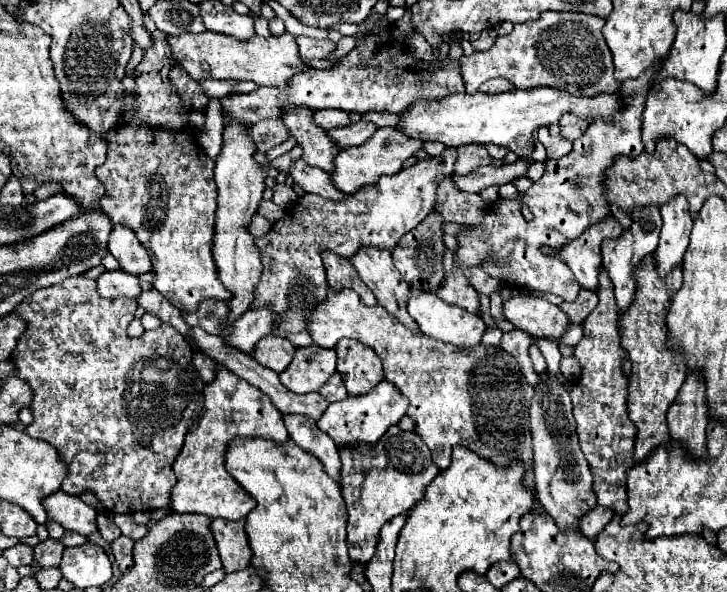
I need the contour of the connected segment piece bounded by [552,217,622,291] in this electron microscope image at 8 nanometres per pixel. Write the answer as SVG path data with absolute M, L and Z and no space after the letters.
M614 217L588 227L578 239L560 249L552 249L552 255L562 259L582 289L598 291L600 275L600 245L604 239L616 239L622 235L622 227Z

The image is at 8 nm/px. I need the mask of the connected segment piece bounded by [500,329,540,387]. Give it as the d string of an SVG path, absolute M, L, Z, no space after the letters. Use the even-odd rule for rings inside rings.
M514 329L514 331L504 333L502 335L502 343L500 343L500 347L504 351L508 351L510 355L516 357L516 361L522 367L522 373L528 379L528 383L532 387L536 387L540 383L540 376L536 375L536 371L532 369L532 361L530 359L530 353L528 353L530 345L532 345L532 335L528 335L522 329Z

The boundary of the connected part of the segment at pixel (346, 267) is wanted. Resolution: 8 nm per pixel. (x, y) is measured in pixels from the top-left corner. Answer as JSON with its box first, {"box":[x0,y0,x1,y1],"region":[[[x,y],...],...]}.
{"box":[322,251,376,307],"region":[[[326,251],[326,253],[322,253],[322,261],[324,261],[324,267],[326,267],[328,285],[334,291],[336,289],[340,291],[344,287],[350,287],[350,289],[356,289],[360,293],[364,305],[368,305],[368,307],[374,307],[376,305],[376,297],[362,285],[356,269],[350,265],[348,259],[342,259],[334,251]]]}

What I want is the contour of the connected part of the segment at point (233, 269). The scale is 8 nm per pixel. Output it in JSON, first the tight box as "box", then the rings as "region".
{"box":[212,123,268,327],"region":[[[226,123],[222,151],[220,151],[218,159],[216,159],[216,169],[214,169],[214,179],[216,179],[216,185],[218,185],[218,211],[216,211],[216,235],[214,235],[212,255],[214,255],[216,267],[218,267],[220,281],[224,283],[224,287],[226,287],[228,291],[234,293],[234,297],[228,301],[228,305],[230,305],[230,321],[228,321],[228,327],[230,327],[230,323],[232,323],[236,317],[240,317],[242,313],[246,313],[246,311],[250,309],[250,303],[252,303],[252,299],[254,299],[252,291],[254,291],[254,285],[256,285],[258,275],[260,275],[260,255],[256,253],[254,239],[252,239],[252,235],[248,235],[246,225],[250,223],[250,217],[256,213],[258,201],[262,199],[262,193],[264,193],[264,189],[266,189],[264,179],[266,179],[268,171],[264,171],[256,161],[252,161],[252,155],[254,155],[254,153],[256,153],[256,147],[252,145],[252,141],[248,141],[248,137],[244,137],[244,123]]]}

